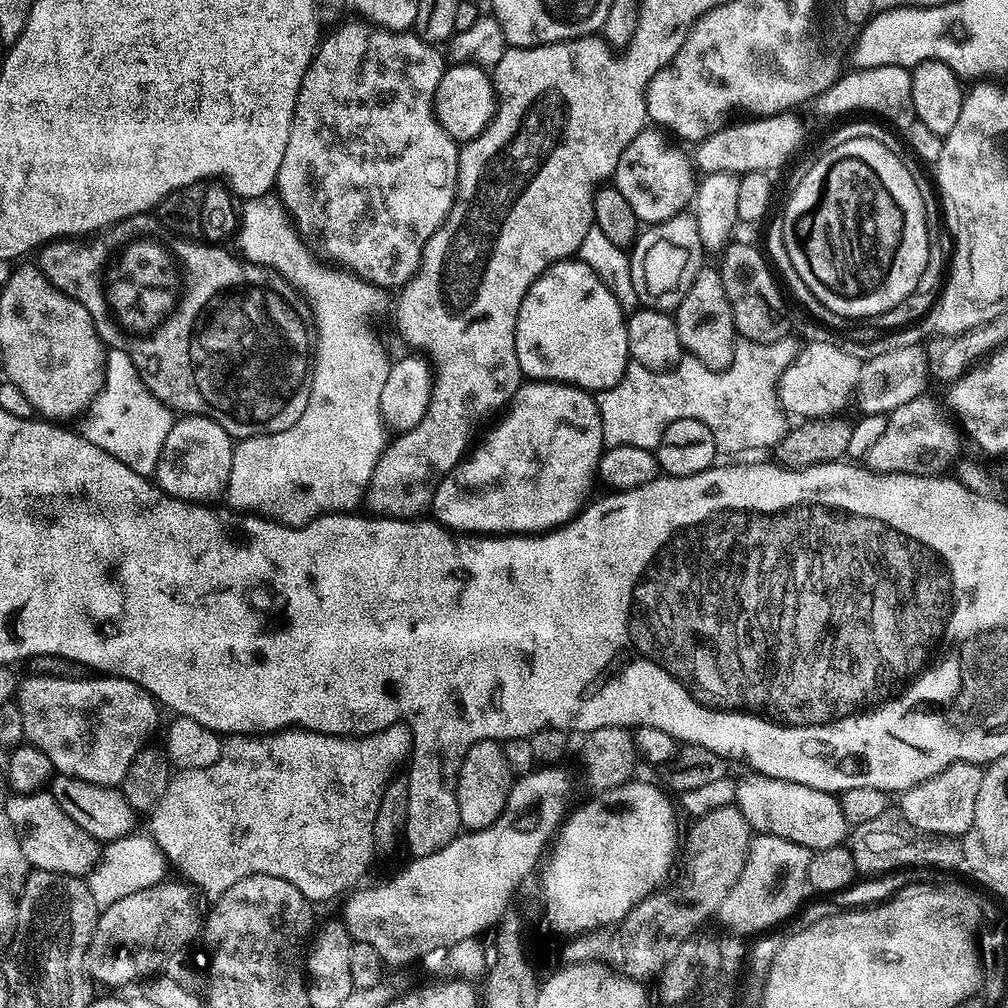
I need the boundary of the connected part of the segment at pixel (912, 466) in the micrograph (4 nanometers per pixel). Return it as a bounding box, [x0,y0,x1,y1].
[866,394,961,476]

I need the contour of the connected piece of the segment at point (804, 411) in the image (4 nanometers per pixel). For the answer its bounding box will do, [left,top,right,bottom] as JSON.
[776,340,861,418]

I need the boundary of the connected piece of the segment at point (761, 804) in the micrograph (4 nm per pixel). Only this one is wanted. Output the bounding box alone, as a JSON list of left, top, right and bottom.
[734,775,850,850]

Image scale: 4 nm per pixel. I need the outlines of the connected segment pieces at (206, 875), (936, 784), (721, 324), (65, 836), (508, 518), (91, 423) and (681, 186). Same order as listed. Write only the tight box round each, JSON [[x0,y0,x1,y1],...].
[[150,722,412,902],[898,764,984,837],[674,267,738,371],[7,792,86,876],[430,382,606,536],[82,347,174,477],[614,130,698,225]]

